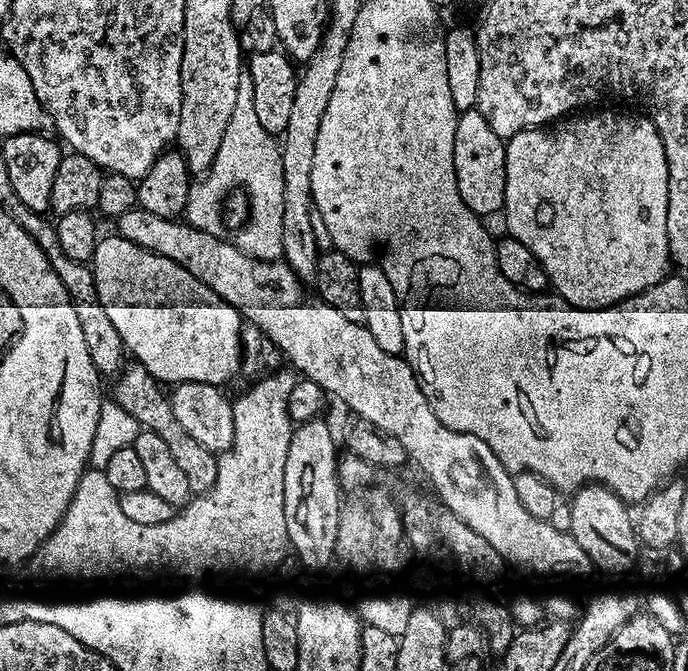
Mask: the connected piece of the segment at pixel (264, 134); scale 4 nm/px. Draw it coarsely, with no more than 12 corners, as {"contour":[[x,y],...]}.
{"contour":[[232,116],[211,168],[188,190],[187,223],[219,233],[233,190],[248,200],[238,246],[282,250],[280,144]]}

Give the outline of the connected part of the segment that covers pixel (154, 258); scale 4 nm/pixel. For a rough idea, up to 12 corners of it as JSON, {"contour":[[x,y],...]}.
{"contour":[[97,239],[96,293],[158,382],[224,386],[242,317],[170,258]]}

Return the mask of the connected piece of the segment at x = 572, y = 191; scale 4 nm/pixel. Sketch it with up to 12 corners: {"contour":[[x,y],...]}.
{"contour":[[651,119],[507,137],[502,217],[566,304],[662,282]]}

